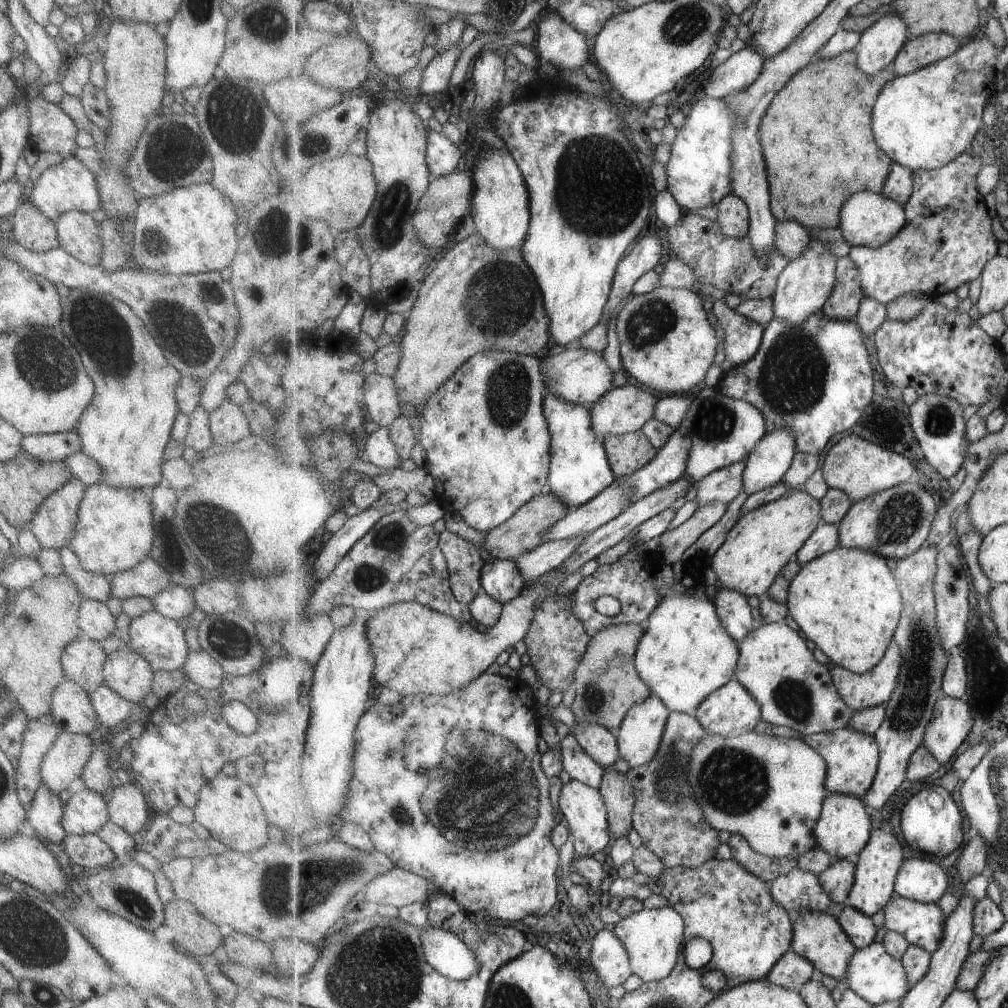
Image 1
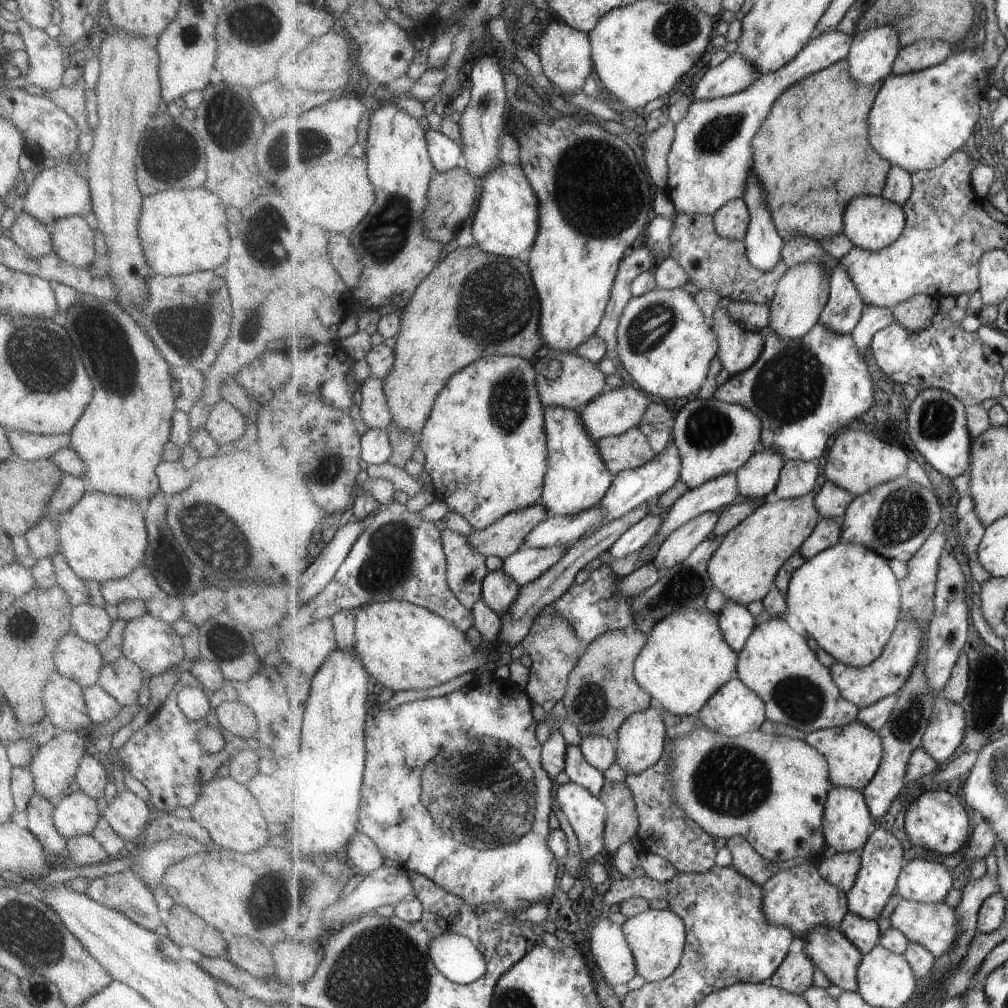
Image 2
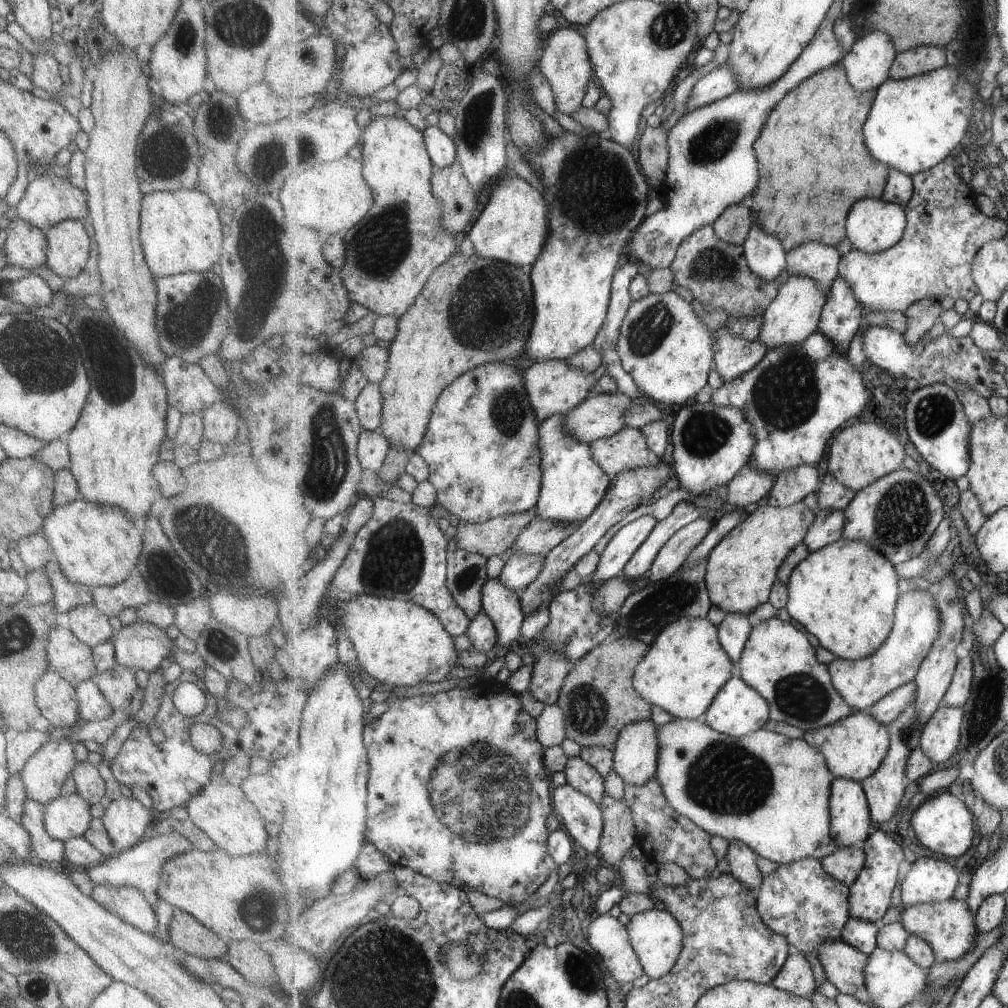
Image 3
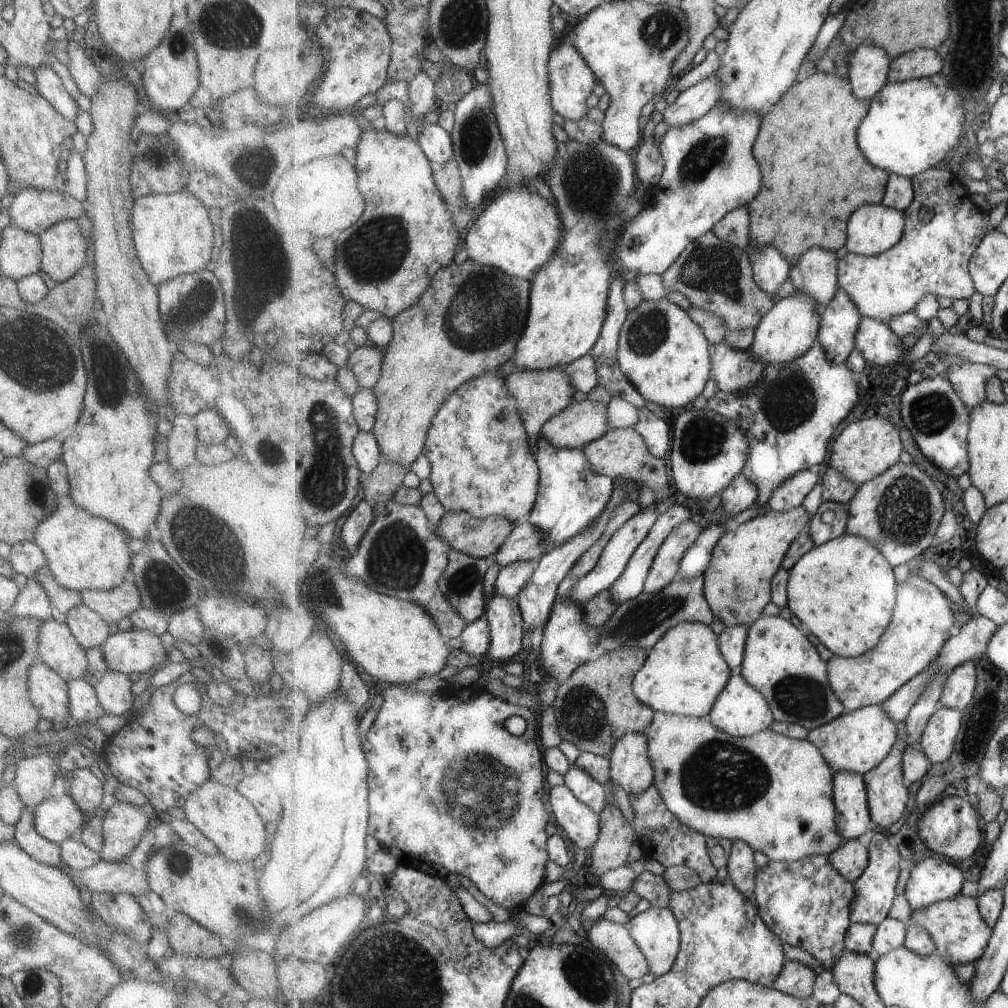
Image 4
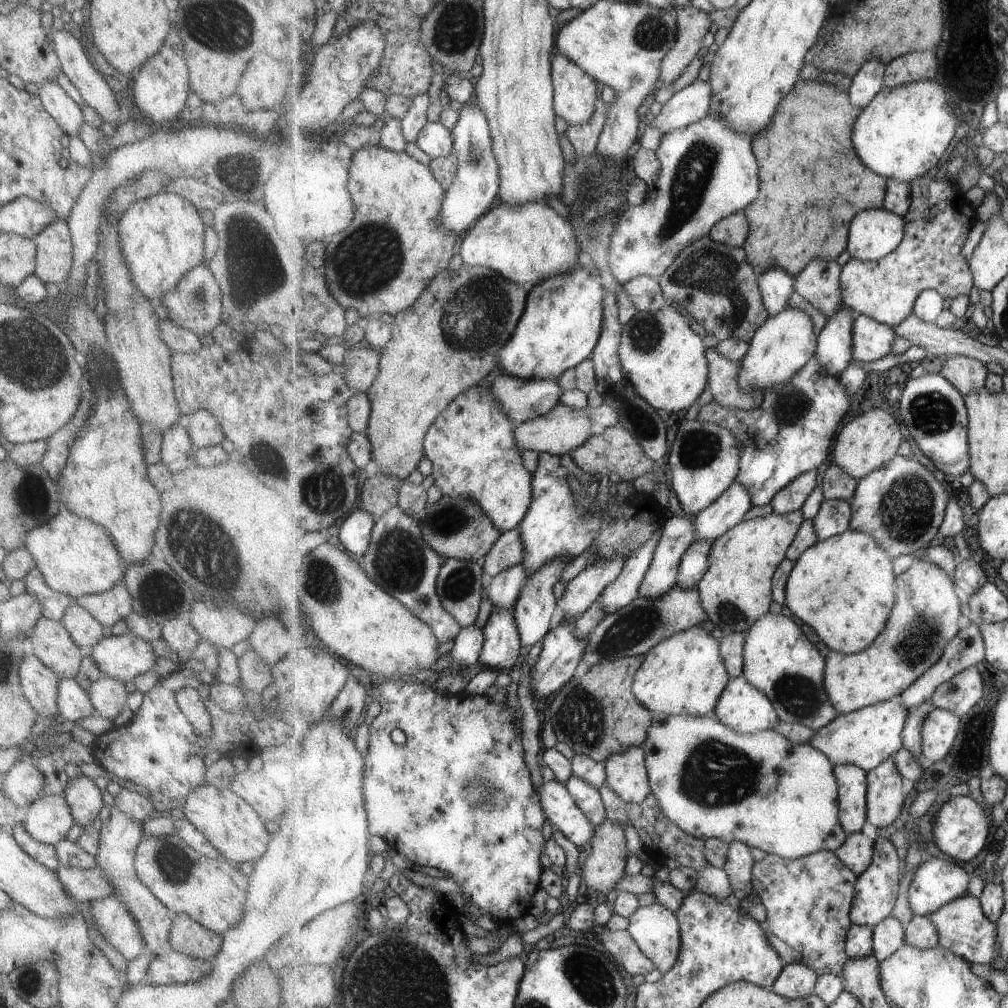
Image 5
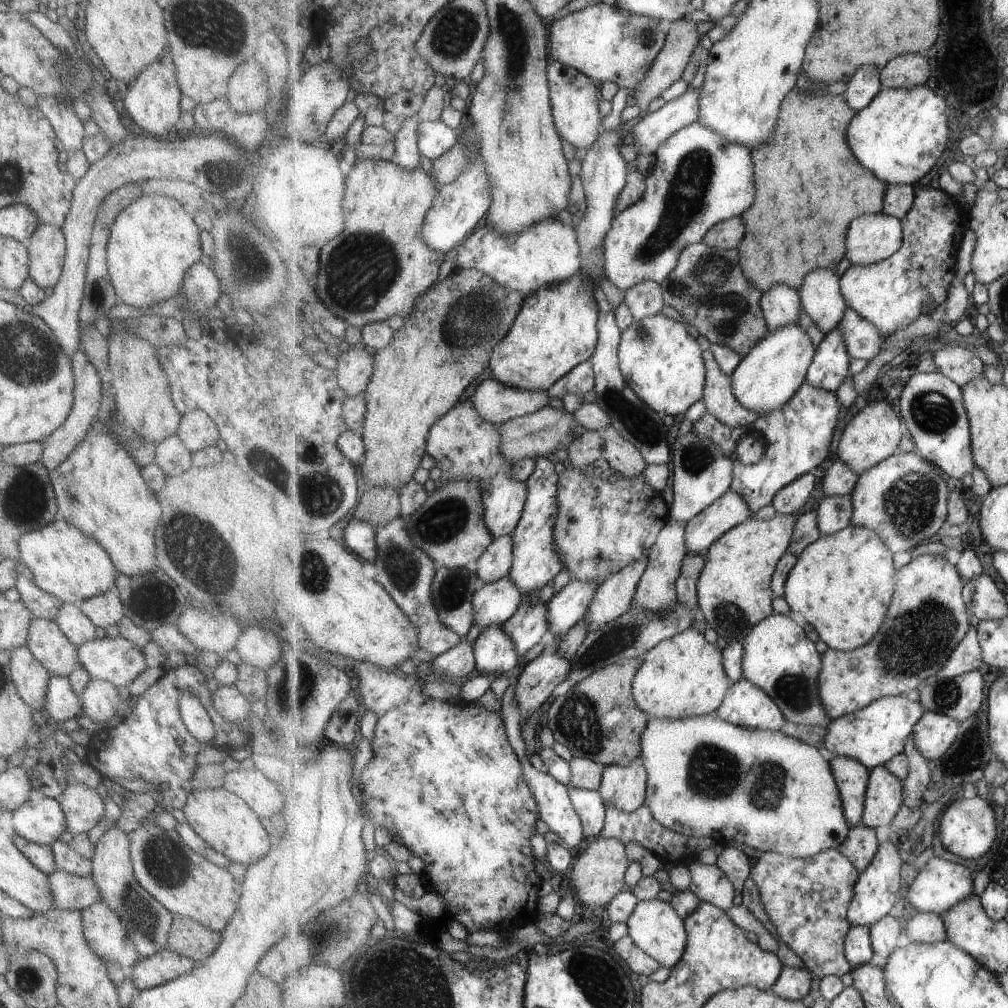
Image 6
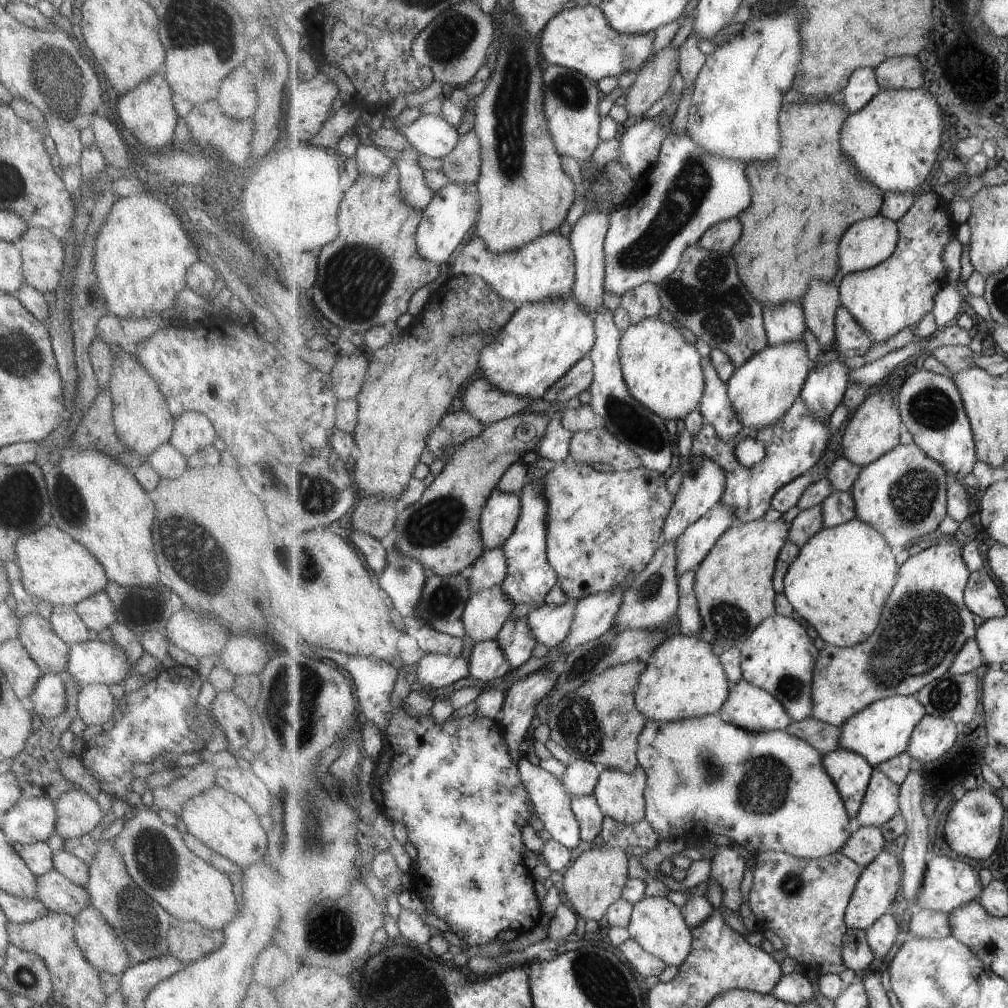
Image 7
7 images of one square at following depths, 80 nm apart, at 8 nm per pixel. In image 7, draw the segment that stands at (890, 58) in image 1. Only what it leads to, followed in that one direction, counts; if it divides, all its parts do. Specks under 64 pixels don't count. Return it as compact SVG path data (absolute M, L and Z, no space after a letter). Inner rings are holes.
M861 68L851 76L850 84L843 91L845 107L851 113L863 111L881 92L875 69Z

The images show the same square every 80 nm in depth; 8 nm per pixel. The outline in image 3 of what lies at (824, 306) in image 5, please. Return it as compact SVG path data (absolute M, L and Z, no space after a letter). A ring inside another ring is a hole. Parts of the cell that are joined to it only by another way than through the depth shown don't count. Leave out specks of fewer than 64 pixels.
M807 242L786 254L790 276L813 278L825 292L831 292L833 282L840 277L840 261L843 258L837 247Z

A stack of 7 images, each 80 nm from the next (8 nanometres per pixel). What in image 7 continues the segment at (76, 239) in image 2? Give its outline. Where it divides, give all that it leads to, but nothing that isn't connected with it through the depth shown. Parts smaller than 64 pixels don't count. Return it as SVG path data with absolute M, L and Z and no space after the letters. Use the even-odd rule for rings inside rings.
M28 227L11 242L21 258L23 284L37 292L53 293L62 276L64 249L45 228Z

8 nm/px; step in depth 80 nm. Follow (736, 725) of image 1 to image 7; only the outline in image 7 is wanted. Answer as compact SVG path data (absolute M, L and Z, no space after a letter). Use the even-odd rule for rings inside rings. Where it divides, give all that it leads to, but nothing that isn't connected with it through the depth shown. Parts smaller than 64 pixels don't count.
M747 680L731 686L730 699L726 701L726 704L723 704L719 714L723 721L757 733L786 731L794 723L793 718L789 716L789 712L771 692L754 686Z

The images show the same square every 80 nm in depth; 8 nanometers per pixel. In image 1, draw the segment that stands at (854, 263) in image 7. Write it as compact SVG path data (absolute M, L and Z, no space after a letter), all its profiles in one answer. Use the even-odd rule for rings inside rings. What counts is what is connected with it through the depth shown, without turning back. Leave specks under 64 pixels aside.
M863 191L851 196L843 206L840 230L845 241L851 246L867 246L881 248L895 240L899 232L906 227L907 218L905 207L898 201L885 197L875 191Z

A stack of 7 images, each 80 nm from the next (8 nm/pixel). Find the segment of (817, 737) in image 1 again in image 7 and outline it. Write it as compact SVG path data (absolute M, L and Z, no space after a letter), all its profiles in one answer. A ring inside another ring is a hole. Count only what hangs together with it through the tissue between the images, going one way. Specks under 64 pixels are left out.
M896 695L879 700L838 727L841 728L839 745L861 754L871 766L879 766L908 752L913 732L926 715L926 706L915 695Z

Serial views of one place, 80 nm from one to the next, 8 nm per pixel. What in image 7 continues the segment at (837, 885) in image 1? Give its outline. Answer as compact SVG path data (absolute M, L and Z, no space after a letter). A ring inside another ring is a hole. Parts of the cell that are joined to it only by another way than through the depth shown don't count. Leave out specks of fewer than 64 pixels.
M872 825L860 827L855 829L849 842L840 852L866 868L881 855L885 841L881 828Z

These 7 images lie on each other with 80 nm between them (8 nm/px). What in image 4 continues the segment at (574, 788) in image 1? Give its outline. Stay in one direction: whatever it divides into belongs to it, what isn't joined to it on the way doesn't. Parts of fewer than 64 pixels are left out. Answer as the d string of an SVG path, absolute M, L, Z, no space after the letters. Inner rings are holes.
M565 784L548 788L554 822L579 849L590 852L602 836L600 814L579 800Z

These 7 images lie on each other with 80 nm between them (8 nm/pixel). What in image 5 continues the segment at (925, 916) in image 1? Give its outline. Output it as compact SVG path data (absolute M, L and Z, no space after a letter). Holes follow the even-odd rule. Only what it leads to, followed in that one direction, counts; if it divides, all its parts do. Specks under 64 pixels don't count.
M971 894L961 896L943 906L941 910L937 910L935 914L931 914L930 918L941 934L940 946L945 946L947 950L953 950L955 954L963 956L963 960L991 967L993 962L1003 958L1003 952L999 948L999 926L986 916L979 897Z

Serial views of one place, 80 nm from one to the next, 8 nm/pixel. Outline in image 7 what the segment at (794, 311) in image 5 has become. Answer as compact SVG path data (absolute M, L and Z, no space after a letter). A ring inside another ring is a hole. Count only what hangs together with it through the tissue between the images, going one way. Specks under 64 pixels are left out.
M787 342L771 344L757 352L747 364L737 368L728 382L728 395L731 406L739 414L745 428L767 428L785 418L793 404L802 396L813 362L807 356L806 344Z

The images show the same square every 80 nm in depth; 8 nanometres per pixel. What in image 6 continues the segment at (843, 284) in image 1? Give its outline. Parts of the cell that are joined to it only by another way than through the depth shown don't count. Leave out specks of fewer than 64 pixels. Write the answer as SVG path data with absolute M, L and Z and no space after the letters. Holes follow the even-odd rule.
M837 327L825 336L821 346L816 350L806 382L813 384L815 390L823 388L836 394L841 382L849 376L849 364L851 364L851 356L847 352L843 332Z

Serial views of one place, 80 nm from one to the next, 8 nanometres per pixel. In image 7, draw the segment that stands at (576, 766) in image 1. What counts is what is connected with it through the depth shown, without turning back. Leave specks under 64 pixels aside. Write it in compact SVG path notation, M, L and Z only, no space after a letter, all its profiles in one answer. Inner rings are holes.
M594 794L572 796L572 809L579 820L582 840L590 845L598 843L606 816Z

